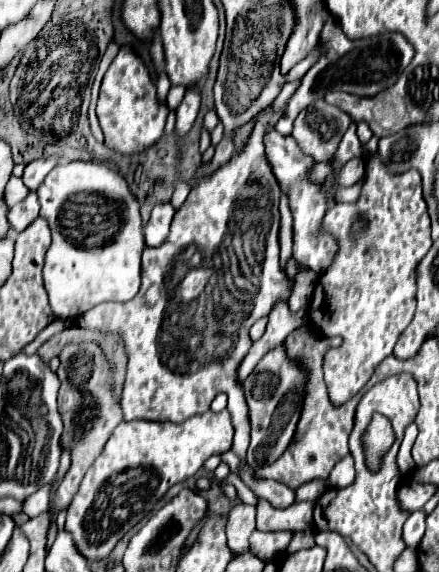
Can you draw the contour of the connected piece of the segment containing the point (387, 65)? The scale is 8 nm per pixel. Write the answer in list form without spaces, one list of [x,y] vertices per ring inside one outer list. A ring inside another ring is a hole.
[[[333,17],[327,19],[327,23],[321,31],[321,49],[323,49],[321,57],[305,73],[297,91],[293,93],[289,103],[285,105],[281,117],[275,125],[275,129],[281,135],[291,133],[291,125],[303,107],[315,103],[317,99],[323,99],[325,93],[329,93],[329,91],[347,91],[347,93],[361,95],[361,97],[373,97],[379,91],[391,87],[415,55],[413,47],[399,33],[385,33],[385,35],[375,35],[371,39],[363,37],[363,39],[351,41],[343,35],[339,23]],[[383,43],[385,43],[385,47],[383,47]]]

